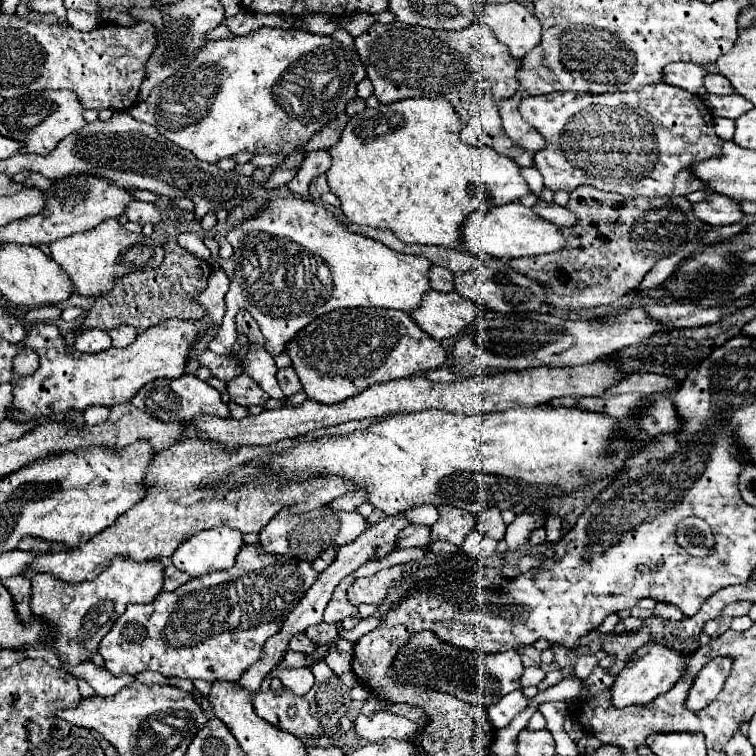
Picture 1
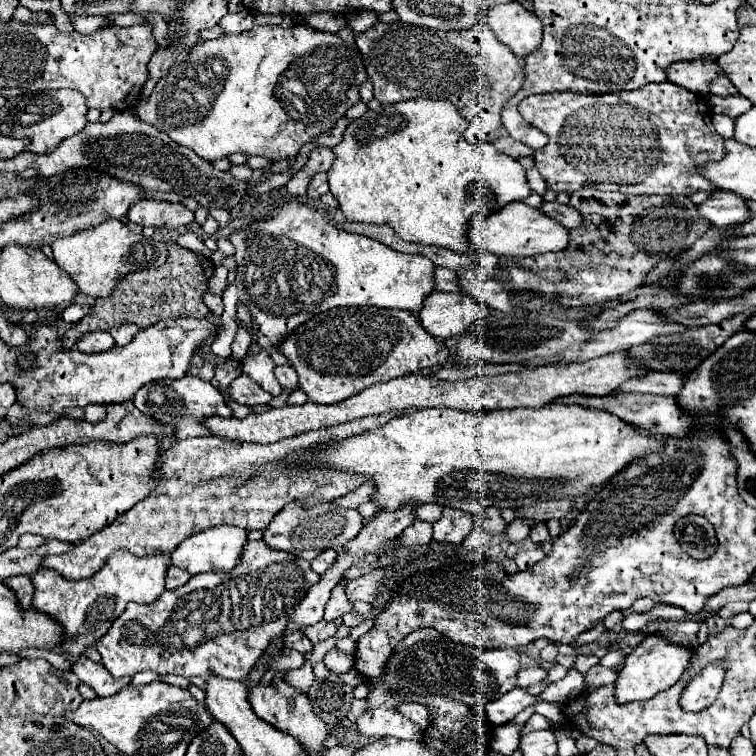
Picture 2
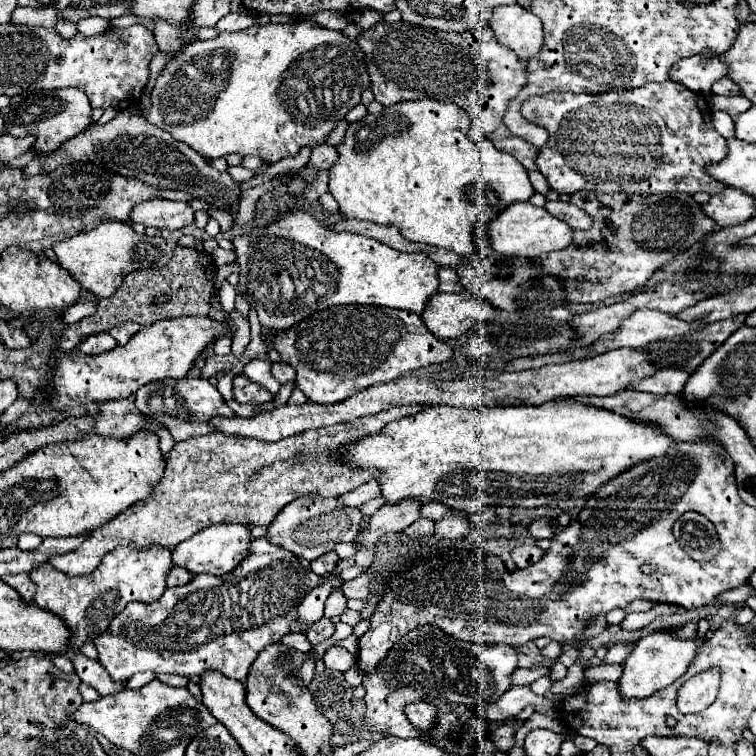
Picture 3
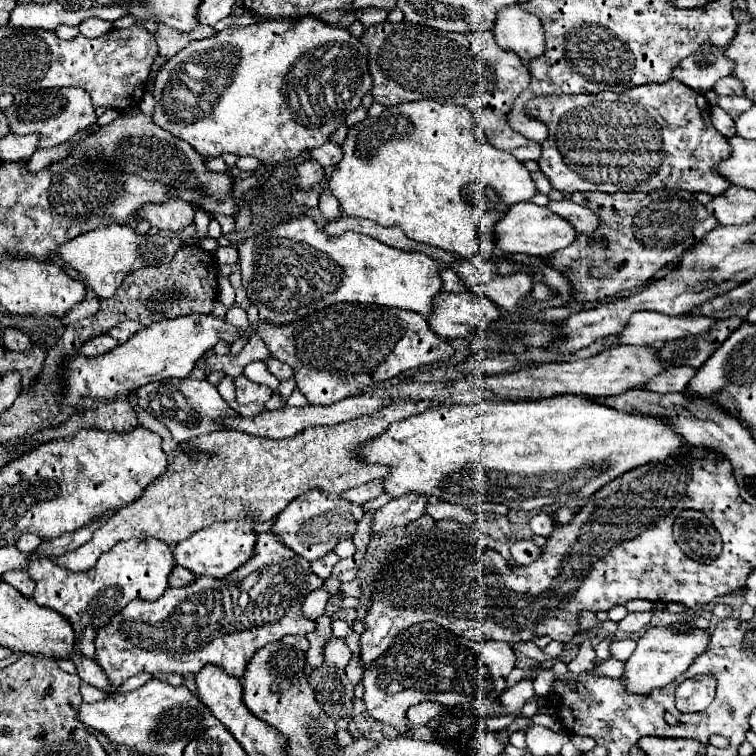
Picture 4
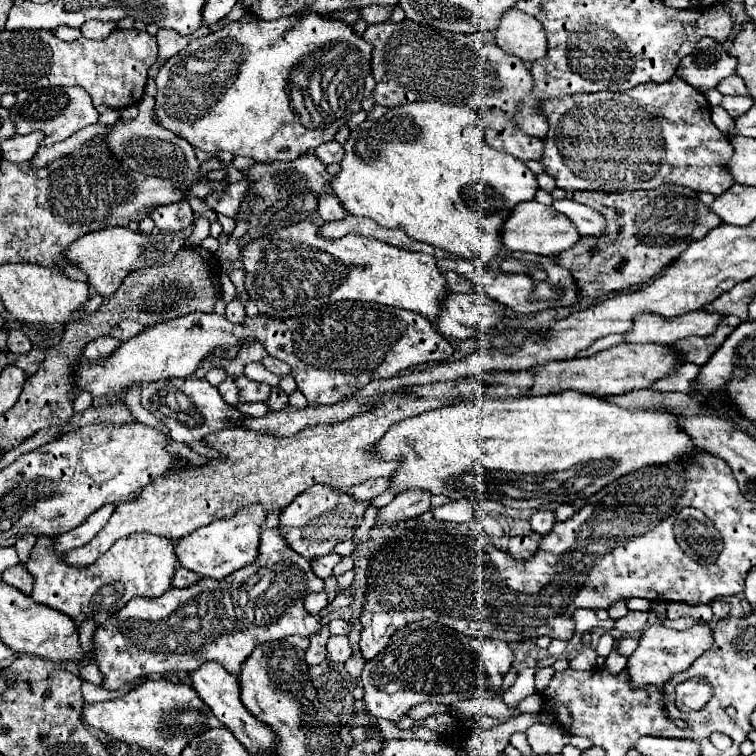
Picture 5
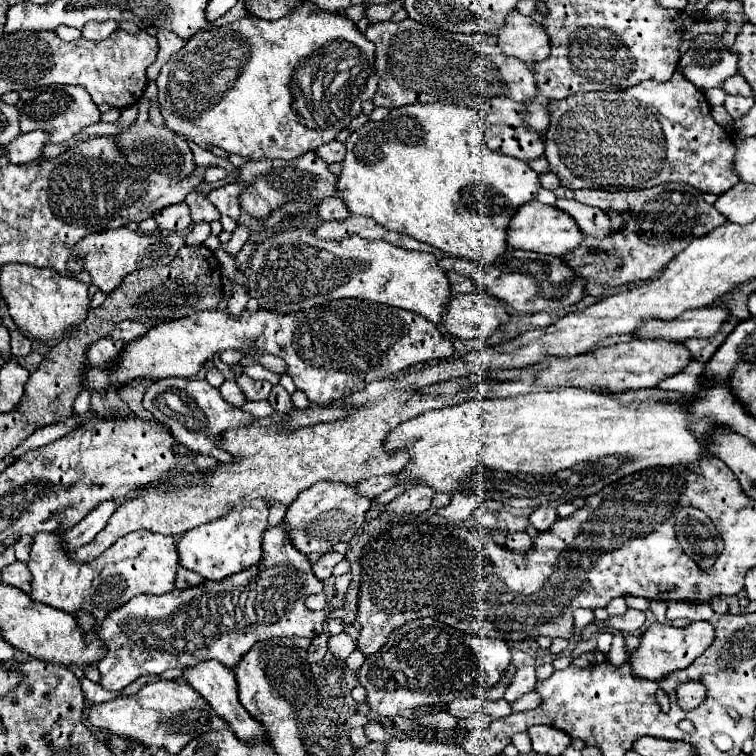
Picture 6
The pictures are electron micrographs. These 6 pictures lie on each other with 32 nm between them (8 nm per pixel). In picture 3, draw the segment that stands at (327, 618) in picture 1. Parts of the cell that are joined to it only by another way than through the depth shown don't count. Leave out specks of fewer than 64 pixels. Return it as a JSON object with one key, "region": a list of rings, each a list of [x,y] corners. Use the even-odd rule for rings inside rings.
{"region":[[[342,590],[332,592],[326,602],[326,614],[330,618],[334,618],[334,616],[340,616],[344,610],[346,610],[346,596],[342,594]]]}

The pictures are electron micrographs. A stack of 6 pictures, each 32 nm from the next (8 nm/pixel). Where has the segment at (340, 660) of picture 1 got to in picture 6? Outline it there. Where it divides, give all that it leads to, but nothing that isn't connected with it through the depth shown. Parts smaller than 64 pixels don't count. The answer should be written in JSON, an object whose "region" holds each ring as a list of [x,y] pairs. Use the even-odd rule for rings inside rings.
{"region":[[[338,634],[338,636],[330,636],[328,640],[328,648],[330,652],[336,656],[336,658],[342,658],[346,660],[348,654],[356,648],[356,640],[348,634]]]}

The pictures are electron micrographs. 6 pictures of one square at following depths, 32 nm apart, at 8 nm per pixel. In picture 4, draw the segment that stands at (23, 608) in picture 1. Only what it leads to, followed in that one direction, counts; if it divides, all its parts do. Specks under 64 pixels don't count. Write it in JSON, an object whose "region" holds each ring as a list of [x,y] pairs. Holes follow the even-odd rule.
{"region":[[[10,570],[2,576],[2,580],[8,582],[10,586],[14,586],[24,596],[32,596],[32,592],[34,592],[34,580],[28,576],[26,570]]]}

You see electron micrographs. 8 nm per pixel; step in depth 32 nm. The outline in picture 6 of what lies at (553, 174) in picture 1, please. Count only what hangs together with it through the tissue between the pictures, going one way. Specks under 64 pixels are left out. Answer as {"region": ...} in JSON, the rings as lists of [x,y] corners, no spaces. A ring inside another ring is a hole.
{"region":[[[676,68],[674,76],[660,84],[660,82],[640,82],[632,88],[626,90],[614,90],[614,92],[580,92],[574,96],[568,96],[564,100],[556,100],[550,104],[550,128],[546,132],[546,152],[544,156],[550,162],[550,172],[554,172],[562,186],[566,188],[600,188],[600,190],[620,190],[620,188],[648,188],[648,186],[658,186],[664,182],[684,182],[692,184],[694,188],[700,188],[702,192],[712,192],[712,194],[724,194],[728,188],[740,182],[736,170],[734,170],[734,154],[736,154],[736,144],[734,144],[734,132],[726,130],[718,122],[714,122],[708,100],[700,88],[696,88],[680,68]]]}

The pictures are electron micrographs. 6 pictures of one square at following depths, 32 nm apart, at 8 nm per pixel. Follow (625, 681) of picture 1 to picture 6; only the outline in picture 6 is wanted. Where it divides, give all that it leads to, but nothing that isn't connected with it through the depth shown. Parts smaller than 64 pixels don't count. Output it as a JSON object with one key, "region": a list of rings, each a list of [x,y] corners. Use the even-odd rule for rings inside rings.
{"region":[[[694,620],[684,628],[652,622],[650,628],[644,632],[644,640],[640,642],[638,650],[632,656],[632,668],[638,676],[658,680],[668,672],[674,672],[692,664],[692,660],[696,660],[696,656],[700,656],[700,652],[704,652],[704,648],[708,648],[712,640],[714,640],[714,626],[706,620]]]}

